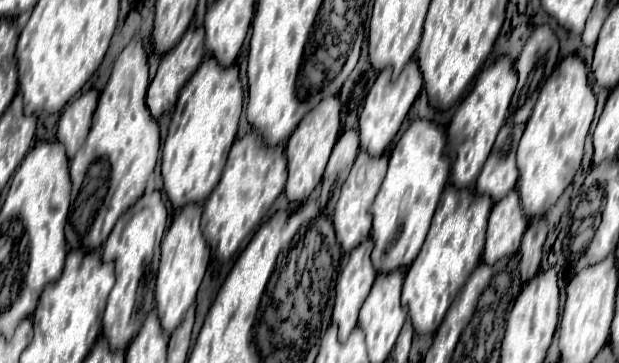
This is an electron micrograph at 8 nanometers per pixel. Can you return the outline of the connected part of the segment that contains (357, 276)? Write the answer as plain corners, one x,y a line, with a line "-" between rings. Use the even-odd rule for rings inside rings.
372,239
360,243
346,261
342,261
338,279
336,279
336,303
332,321
340,327
338,337
342,343
348,339
352,329
358,325
358,313
370,287
376,279
376,269
370,261

